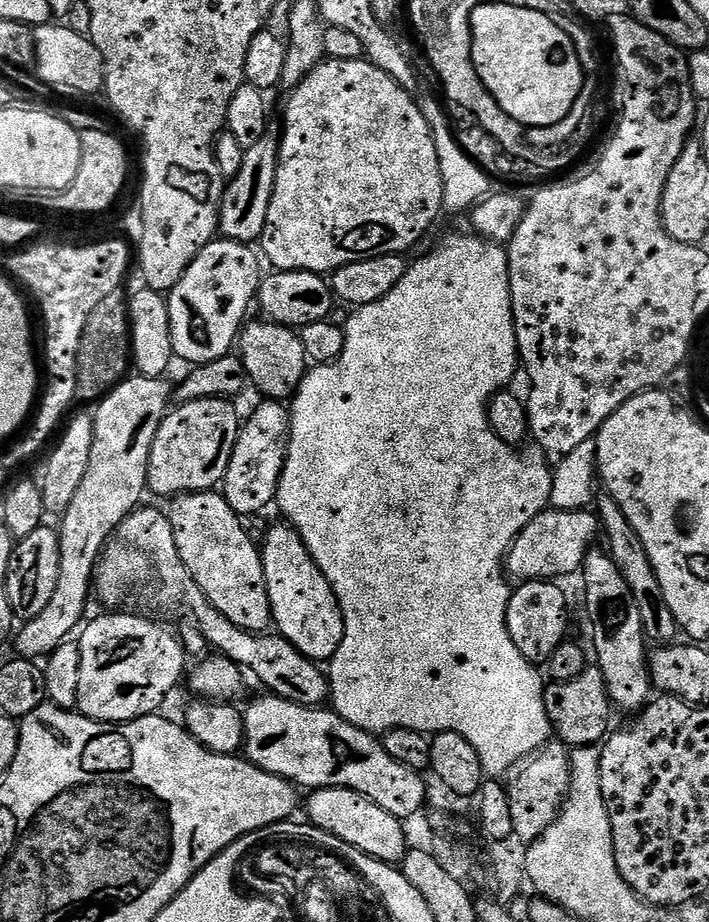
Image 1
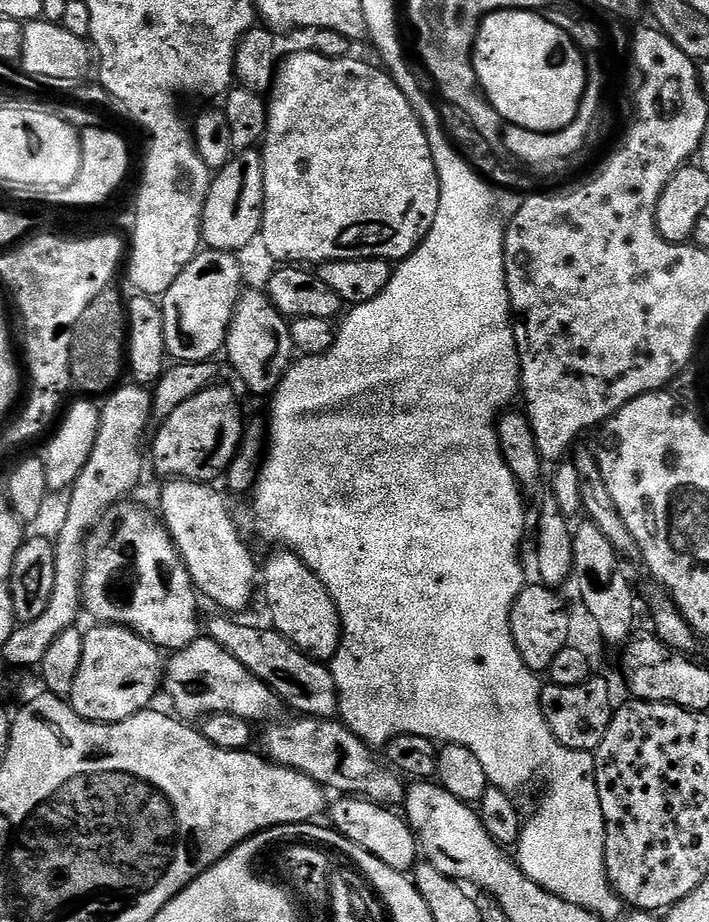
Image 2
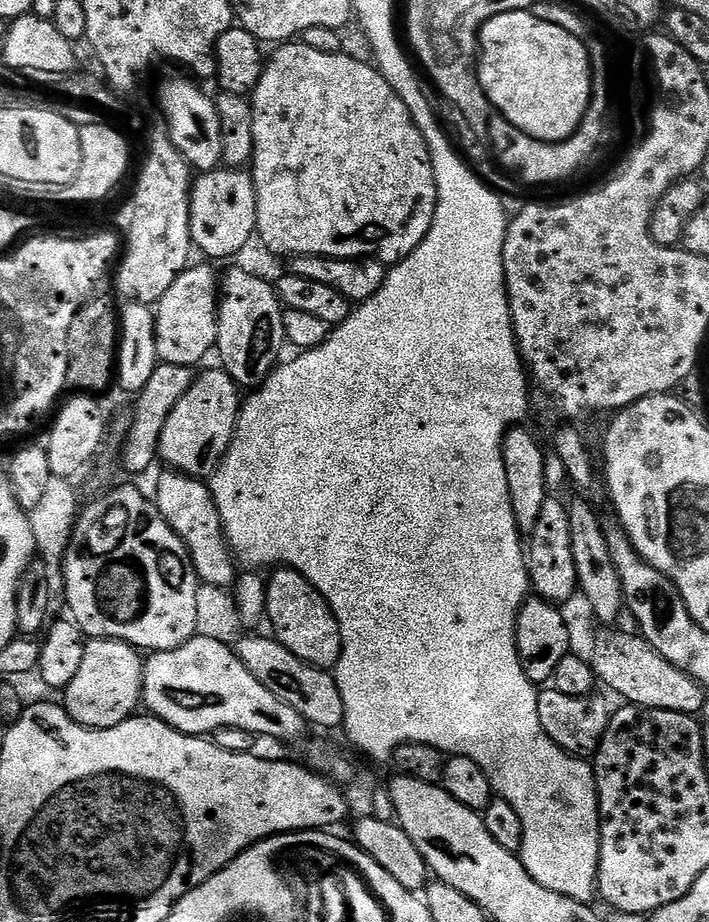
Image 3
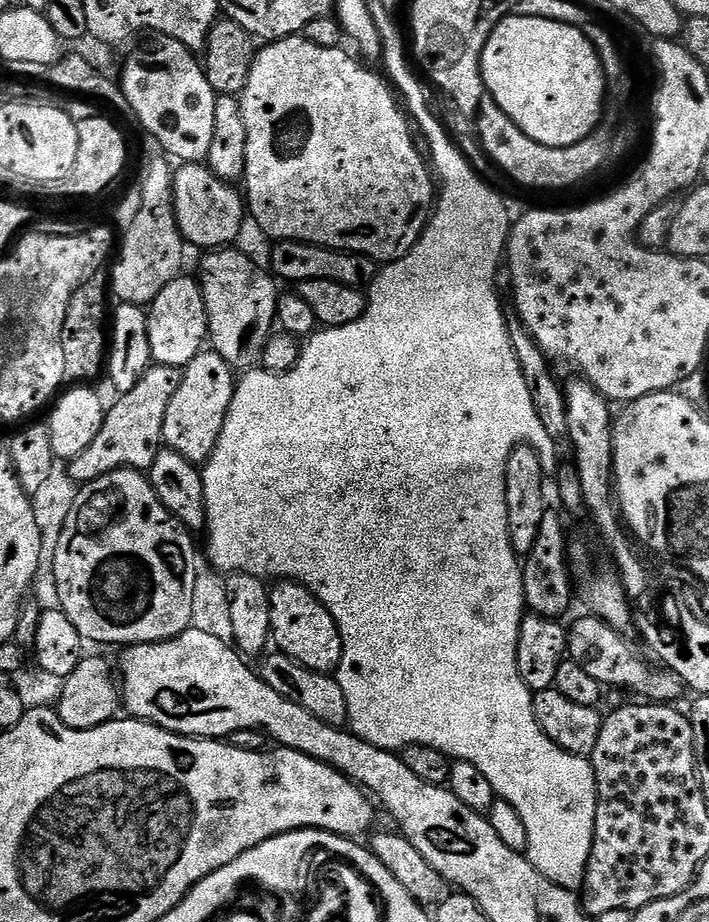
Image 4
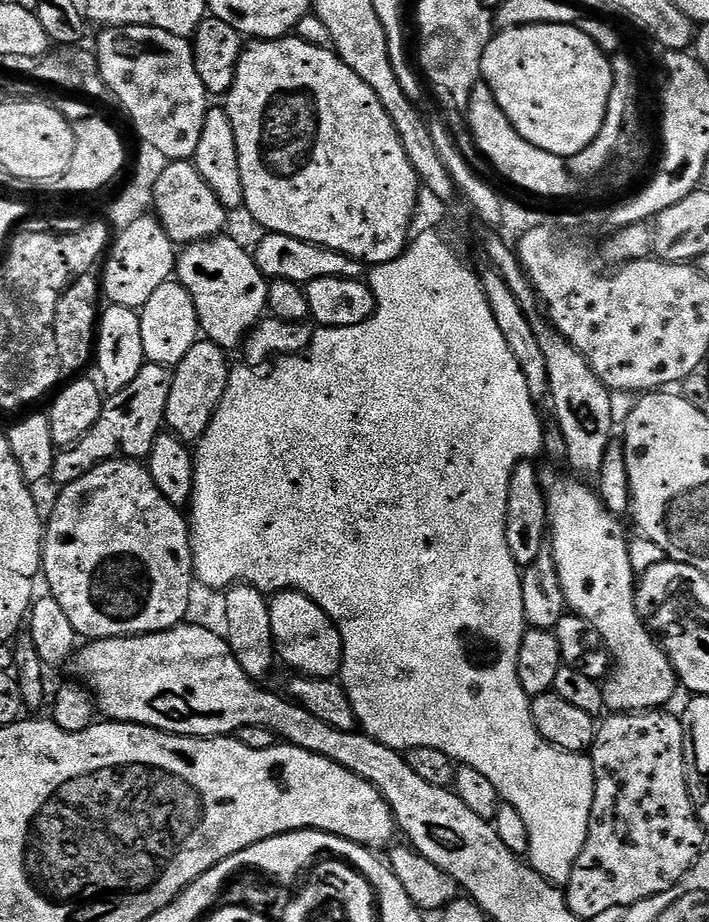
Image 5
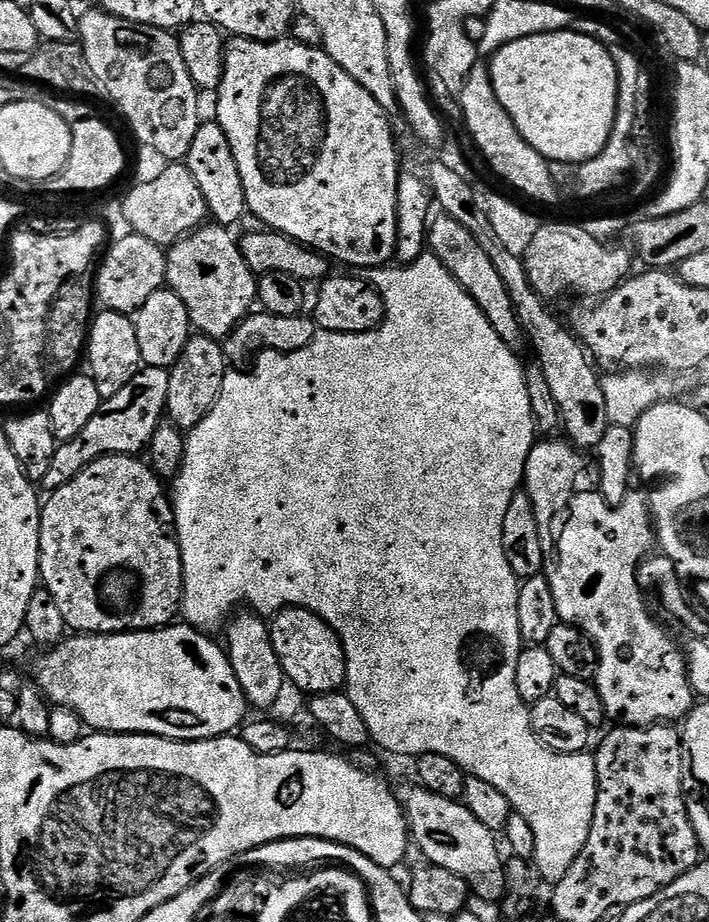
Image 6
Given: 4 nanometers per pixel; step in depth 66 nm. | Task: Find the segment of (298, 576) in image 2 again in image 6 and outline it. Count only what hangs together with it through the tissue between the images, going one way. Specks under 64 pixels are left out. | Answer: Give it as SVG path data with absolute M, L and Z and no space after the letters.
M283 608L271 617L274 650L281 660L285 677L305 694L339 692L348 679L346 654L338 634L318 614L308 608Z

